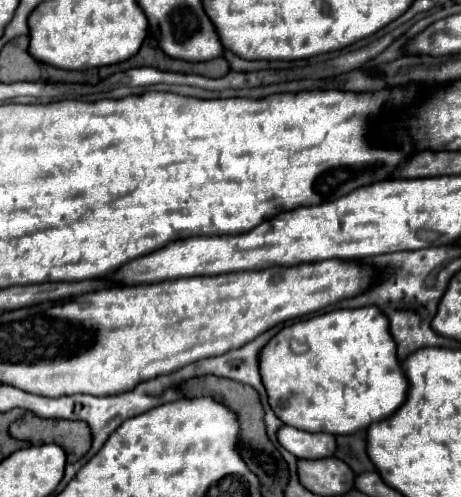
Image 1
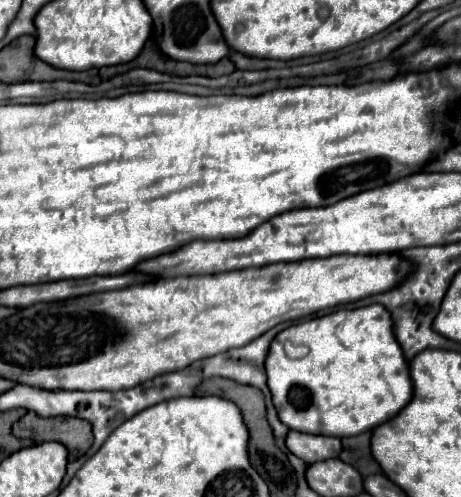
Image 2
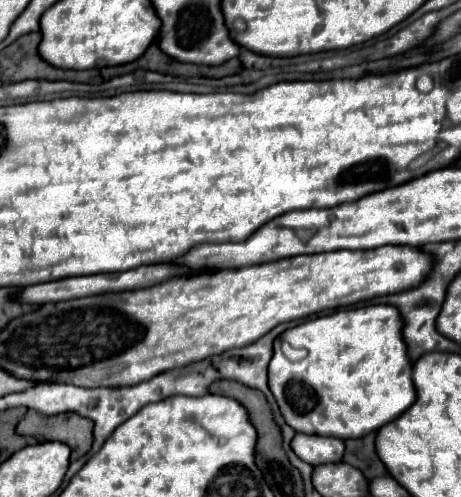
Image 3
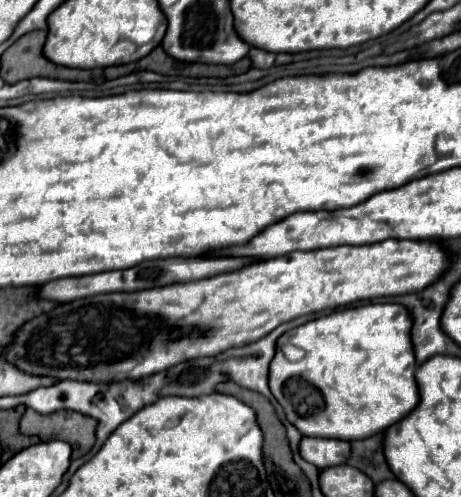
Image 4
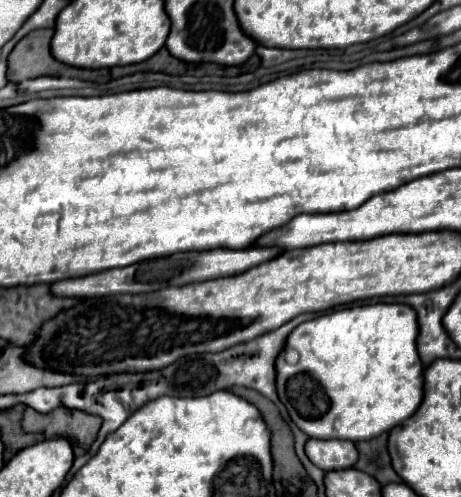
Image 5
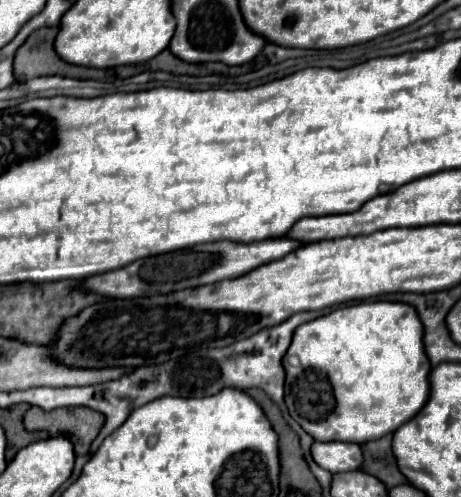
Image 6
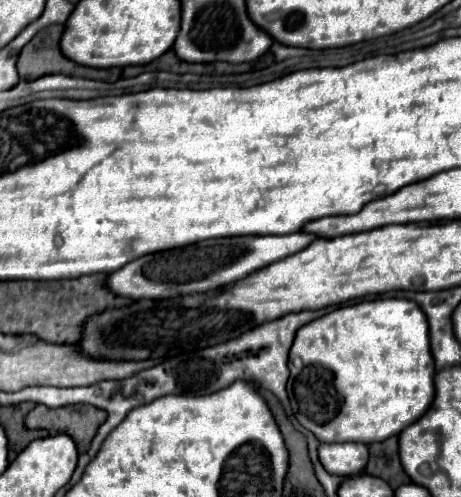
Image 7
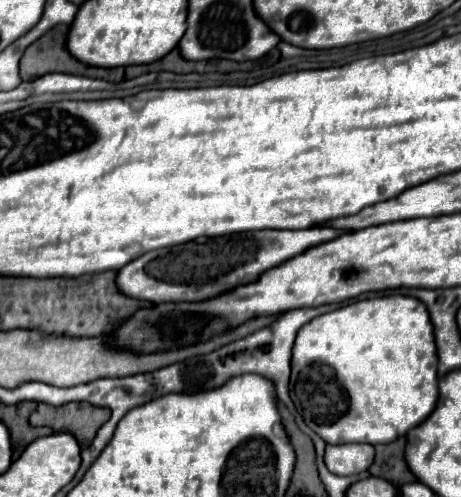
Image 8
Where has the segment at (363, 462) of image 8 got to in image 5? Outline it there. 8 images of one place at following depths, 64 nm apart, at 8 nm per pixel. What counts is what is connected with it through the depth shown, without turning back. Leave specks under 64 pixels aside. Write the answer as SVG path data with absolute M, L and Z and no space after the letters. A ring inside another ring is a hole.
M308 440L306 456L312 464L322 468L324 472L336 470L336 468L352 468L358 460L356 446L346 440Z

